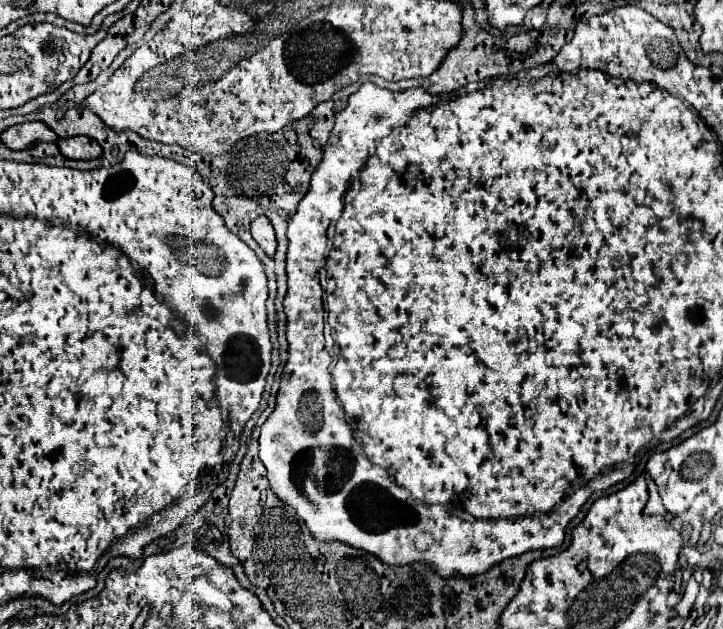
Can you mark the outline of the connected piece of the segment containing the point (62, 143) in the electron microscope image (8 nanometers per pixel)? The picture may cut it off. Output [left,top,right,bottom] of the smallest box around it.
[59,137,101,159]

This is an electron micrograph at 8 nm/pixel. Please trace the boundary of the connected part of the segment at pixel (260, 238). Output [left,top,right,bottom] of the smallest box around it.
[251,217,277,257]

